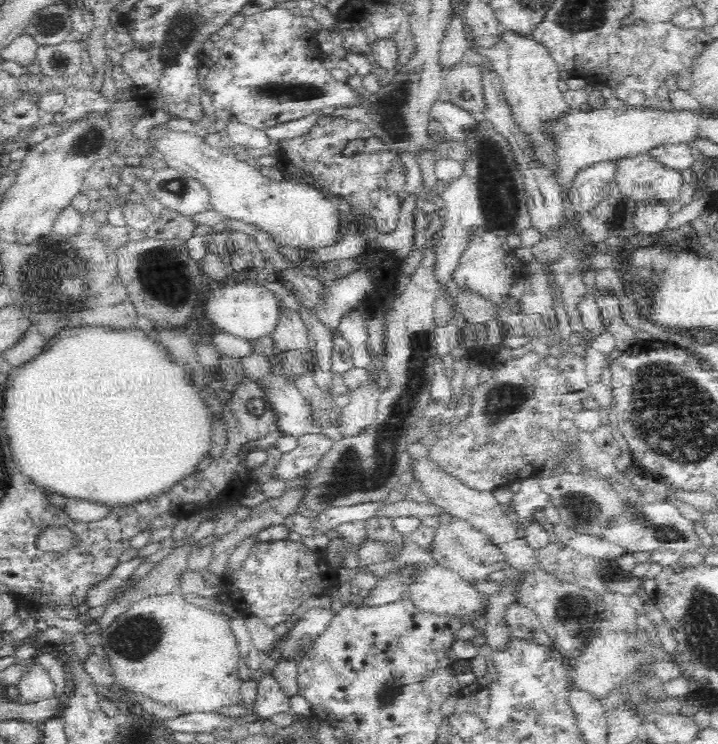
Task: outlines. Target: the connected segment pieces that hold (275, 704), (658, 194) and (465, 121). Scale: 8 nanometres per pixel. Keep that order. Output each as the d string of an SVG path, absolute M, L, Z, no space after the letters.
M268 671L258 683L255 700L247 705L247 720L269 721L274 714L291 712L290 697L284 694L280 684L272 678Z
M649 154L616 161L612 170L620 195L634 202L662 202L676 206L683 185L680 172L670 170Z
M439 99L430 106L428 114L432 120L438 120L441 124L441 131L446 137L460 141L466 136L466 130L470 124L474 124L474 119L469 111L452 104L450 101L440 101Z

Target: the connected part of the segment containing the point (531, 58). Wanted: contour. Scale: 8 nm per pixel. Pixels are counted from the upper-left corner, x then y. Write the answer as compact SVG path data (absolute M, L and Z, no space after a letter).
M503 31L500 42L492 49L474 48L475 52L490 61L493 69L500 75L502 90L512 113L516 130L524 135L532 163L554 176L559 176L560 161L557 153L557 136L547 130L557 121L572 112L565 101L563 92L558 88L560 69L550 57L549 51L530 37L514 35Z

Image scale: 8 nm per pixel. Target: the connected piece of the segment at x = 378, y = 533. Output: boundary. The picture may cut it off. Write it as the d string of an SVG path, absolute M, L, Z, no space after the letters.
M374 516L365 522L365 528L367 541L372 540L373 543L381 544L384 547L382 562L394 560L396 556L400 556L400 550L404 548L404 544L410 543L409 536L400 532L390 518Z

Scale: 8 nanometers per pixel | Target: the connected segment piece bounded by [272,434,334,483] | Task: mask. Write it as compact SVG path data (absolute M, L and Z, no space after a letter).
M310 434L299 438L298 446L283 454L272 470L272 476L284 481L293 481L313 467L331 450L334 442L322 434Z

